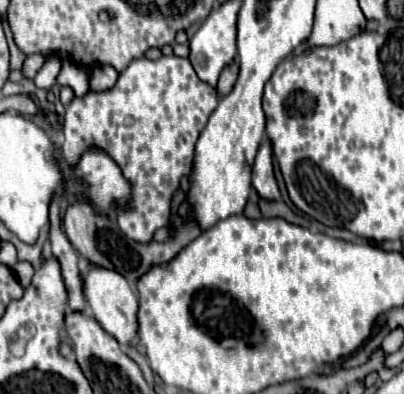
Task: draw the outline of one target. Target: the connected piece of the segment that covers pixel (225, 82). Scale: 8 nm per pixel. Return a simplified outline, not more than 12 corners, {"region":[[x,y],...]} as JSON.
{"region":[[234,59],[220,75],[220,95],[226,95],[238,79],[238,61]]}

